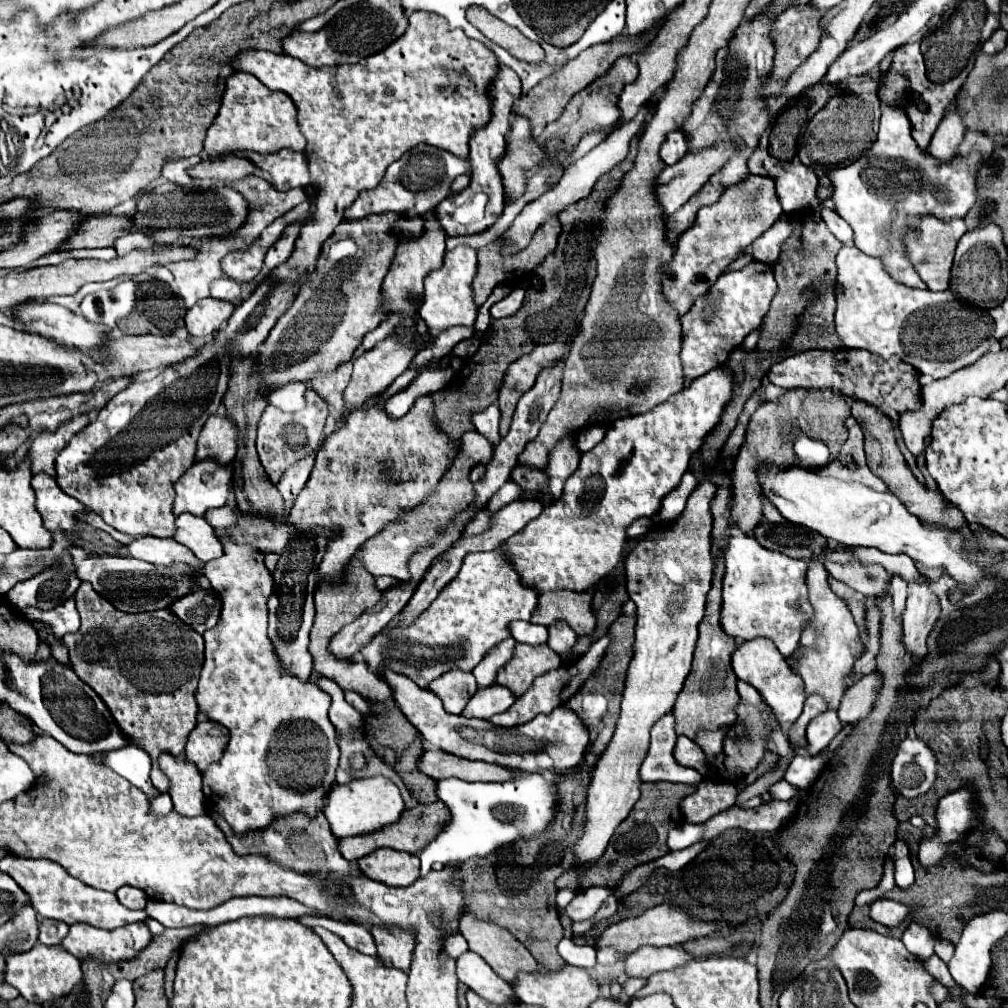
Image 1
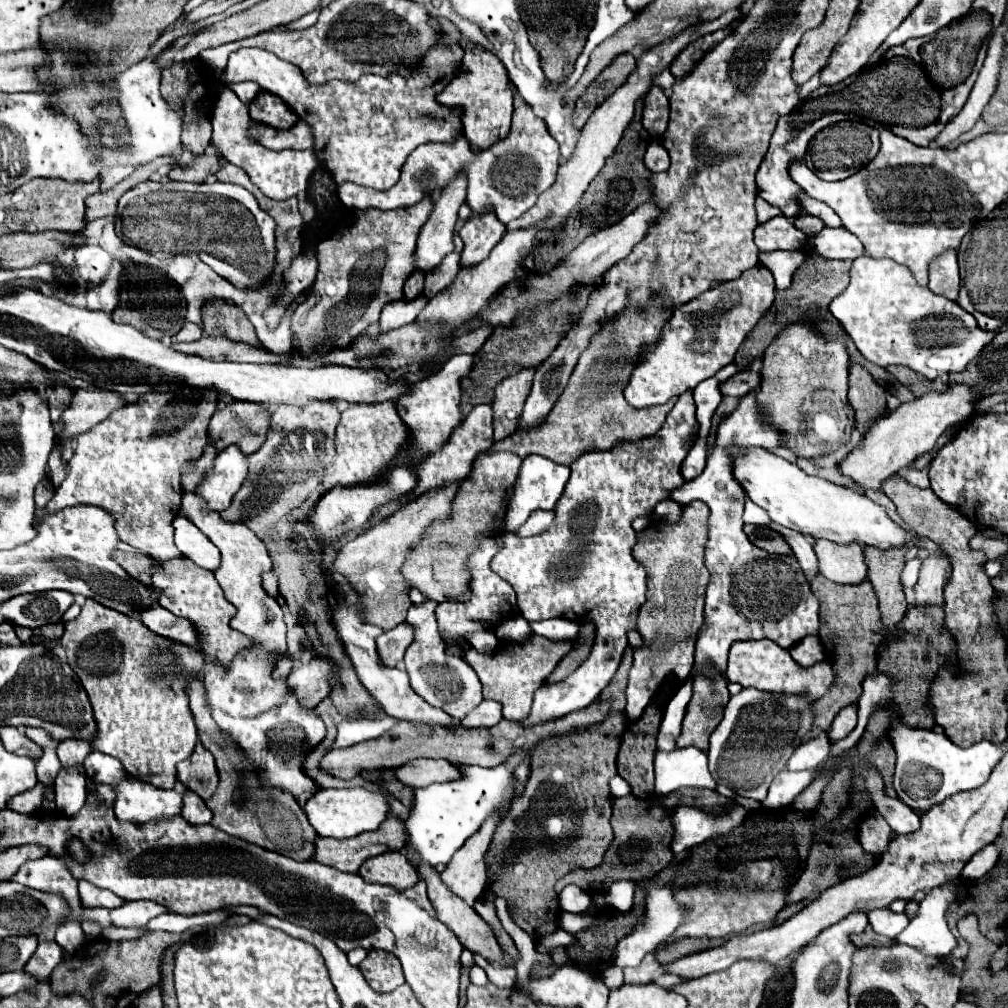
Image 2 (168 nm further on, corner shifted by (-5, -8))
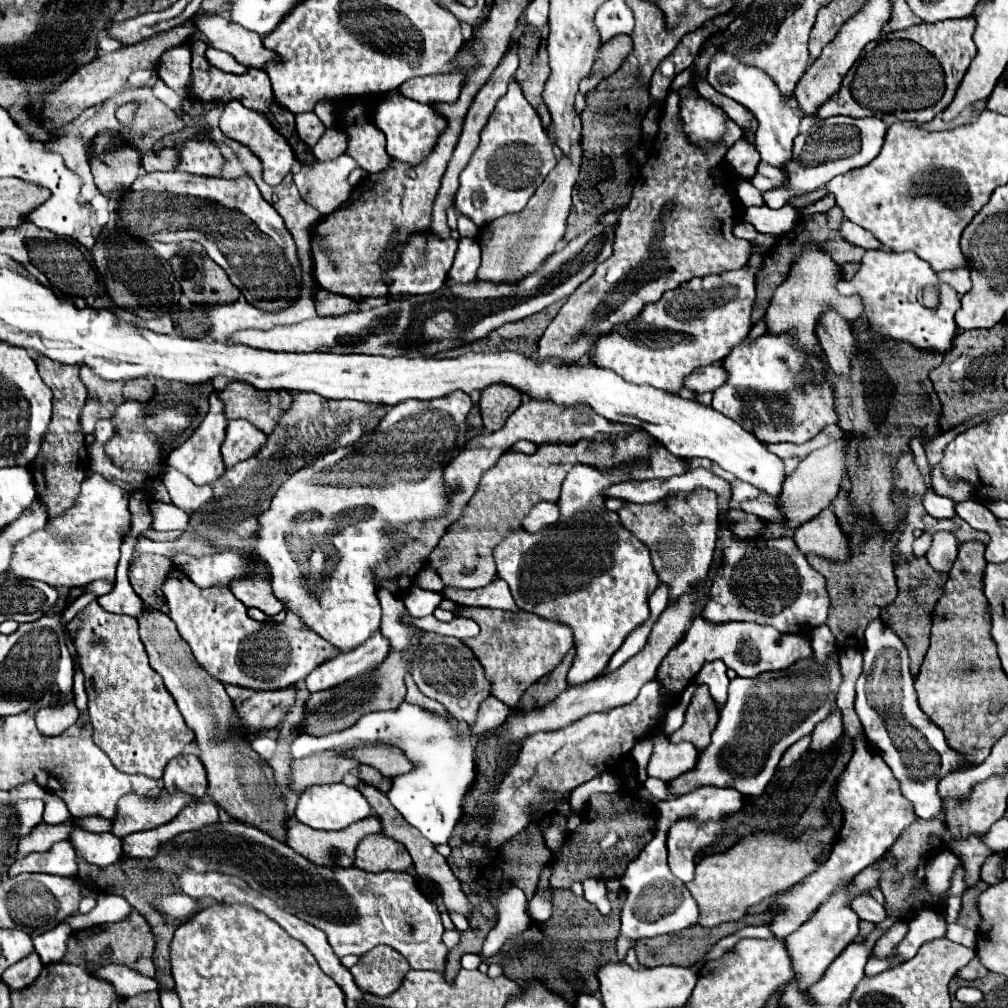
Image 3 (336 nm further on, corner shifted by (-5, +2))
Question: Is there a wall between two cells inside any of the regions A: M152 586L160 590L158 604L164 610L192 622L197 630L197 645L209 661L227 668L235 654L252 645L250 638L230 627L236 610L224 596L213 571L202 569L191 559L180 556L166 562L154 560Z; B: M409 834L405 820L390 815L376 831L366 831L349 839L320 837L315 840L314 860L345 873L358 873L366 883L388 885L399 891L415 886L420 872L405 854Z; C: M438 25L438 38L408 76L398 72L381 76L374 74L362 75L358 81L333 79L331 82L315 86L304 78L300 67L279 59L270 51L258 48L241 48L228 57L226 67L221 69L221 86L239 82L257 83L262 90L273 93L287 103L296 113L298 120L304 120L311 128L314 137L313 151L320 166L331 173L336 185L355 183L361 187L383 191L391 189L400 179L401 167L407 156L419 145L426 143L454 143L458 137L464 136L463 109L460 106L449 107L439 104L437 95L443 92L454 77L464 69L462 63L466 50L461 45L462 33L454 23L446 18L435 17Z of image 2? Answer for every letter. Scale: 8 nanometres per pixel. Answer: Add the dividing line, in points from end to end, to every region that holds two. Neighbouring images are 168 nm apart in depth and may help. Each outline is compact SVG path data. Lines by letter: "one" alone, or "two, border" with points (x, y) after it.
A: one
B: two, border (404, 851), (390, 850), (371, 856), (360, 865), (357, 869), (358, 872)
C: one

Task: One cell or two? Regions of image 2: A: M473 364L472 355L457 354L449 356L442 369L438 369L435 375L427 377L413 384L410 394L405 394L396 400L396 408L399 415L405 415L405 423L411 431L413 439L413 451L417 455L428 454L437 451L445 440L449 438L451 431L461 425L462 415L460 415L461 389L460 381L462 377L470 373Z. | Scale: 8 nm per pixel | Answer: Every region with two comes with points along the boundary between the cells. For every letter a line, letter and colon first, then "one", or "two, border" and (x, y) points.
A: one

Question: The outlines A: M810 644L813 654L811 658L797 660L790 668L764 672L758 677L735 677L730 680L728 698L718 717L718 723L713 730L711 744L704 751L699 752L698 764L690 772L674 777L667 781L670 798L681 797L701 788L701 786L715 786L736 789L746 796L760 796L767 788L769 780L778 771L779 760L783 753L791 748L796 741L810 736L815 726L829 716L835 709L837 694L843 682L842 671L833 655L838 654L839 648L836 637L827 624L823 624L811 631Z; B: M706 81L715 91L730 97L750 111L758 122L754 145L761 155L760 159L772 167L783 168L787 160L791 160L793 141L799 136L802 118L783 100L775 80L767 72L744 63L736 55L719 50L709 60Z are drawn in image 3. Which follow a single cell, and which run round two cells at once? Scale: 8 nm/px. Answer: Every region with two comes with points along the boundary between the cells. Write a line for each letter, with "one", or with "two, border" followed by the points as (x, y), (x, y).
A: one
B: one

